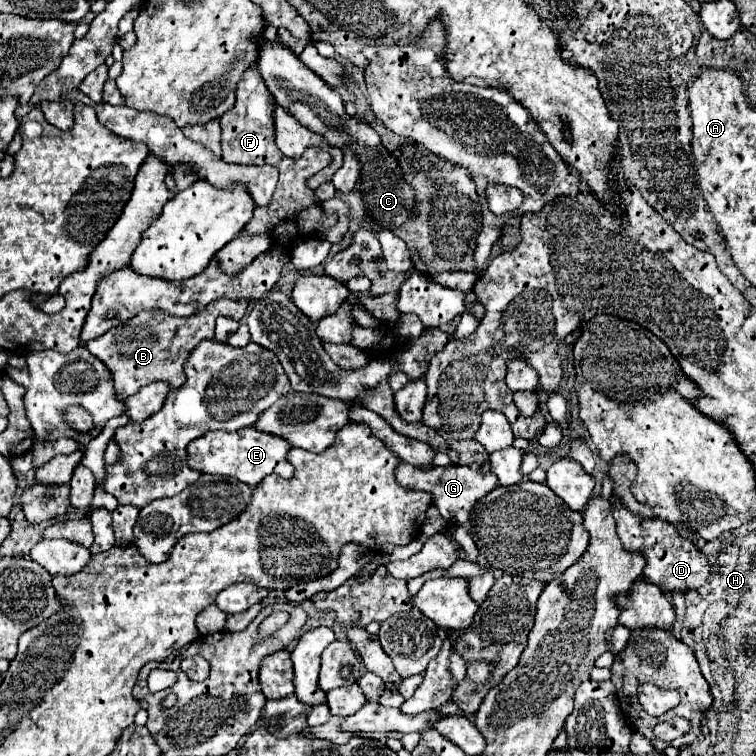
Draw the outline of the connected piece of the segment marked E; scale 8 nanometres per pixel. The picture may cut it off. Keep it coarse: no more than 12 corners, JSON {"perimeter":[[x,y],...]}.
{"perimeter":[[255,427],[209,431],[187,463],[255,487],[293,477],[293,445]]}

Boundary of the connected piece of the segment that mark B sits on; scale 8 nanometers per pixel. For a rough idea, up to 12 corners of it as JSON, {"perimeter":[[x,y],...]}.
{"perimeter":[[215,299],[191,317],[139,315],[87,341],[121,399],[159,379],[177,389],[183,363],[213,339],[219,315],[245,299]]}

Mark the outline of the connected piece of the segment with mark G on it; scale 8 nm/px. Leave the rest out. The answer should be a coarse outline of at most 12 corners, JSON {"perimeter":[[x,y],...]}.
{"perimeter":[[465,465],[397,467],[405,487],[429,491],[443,519],[459,525],[499,487],[495,473]]}

